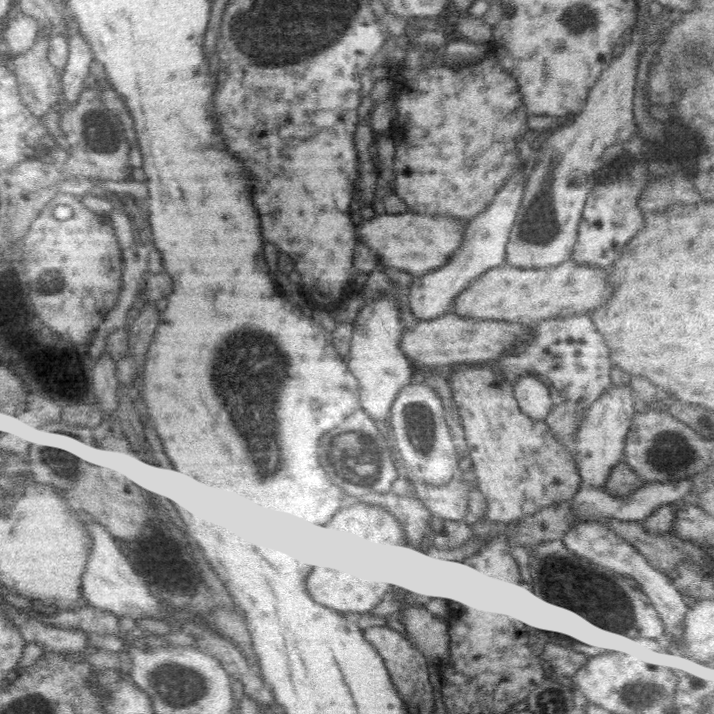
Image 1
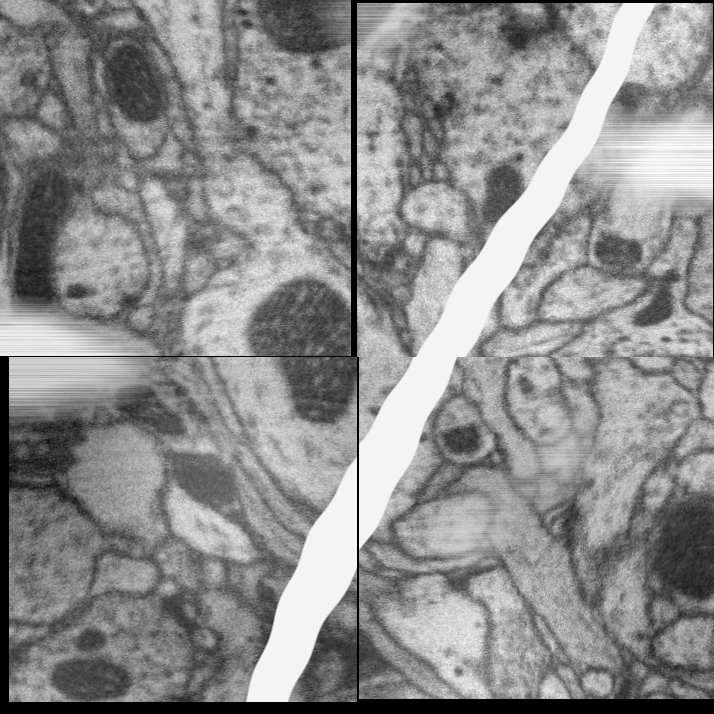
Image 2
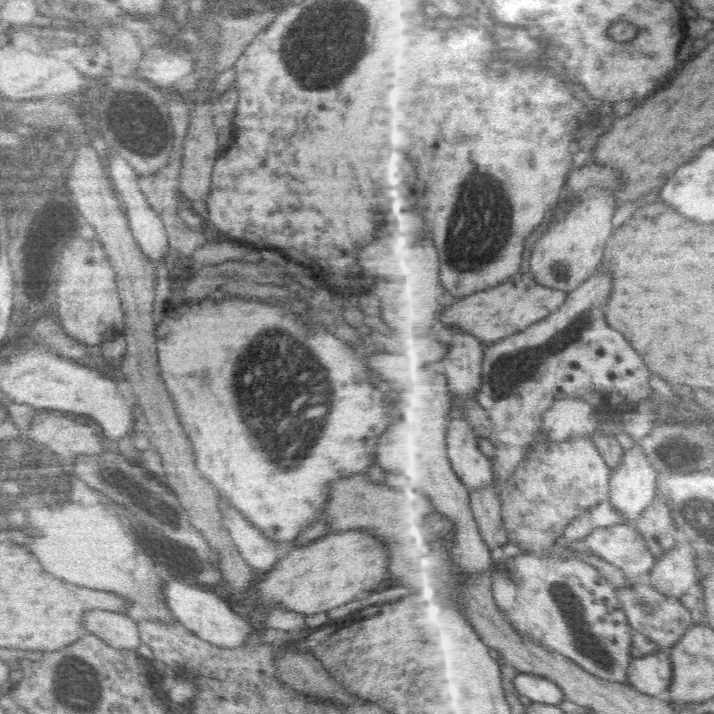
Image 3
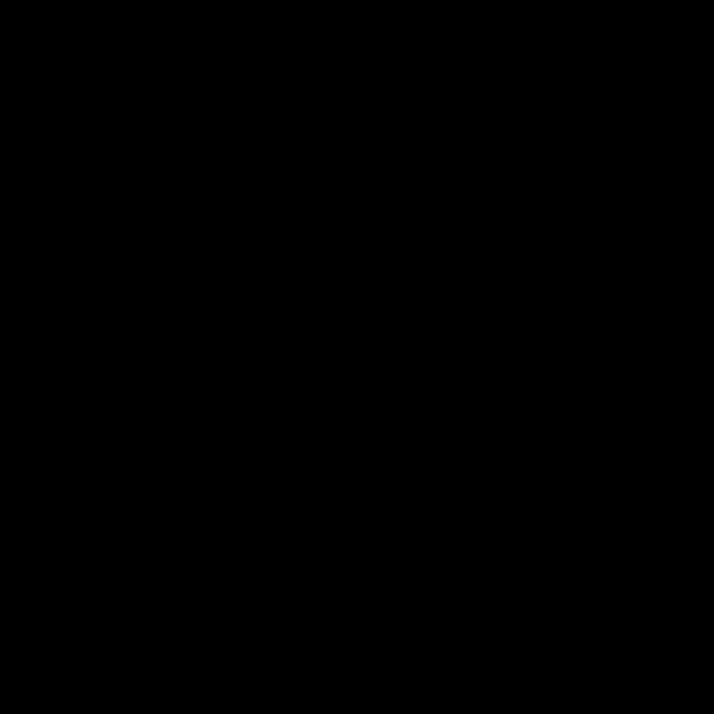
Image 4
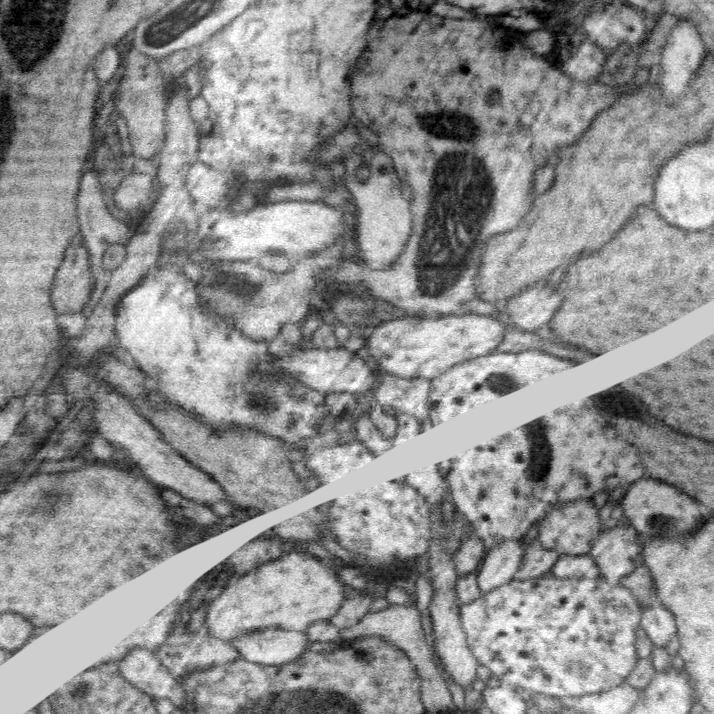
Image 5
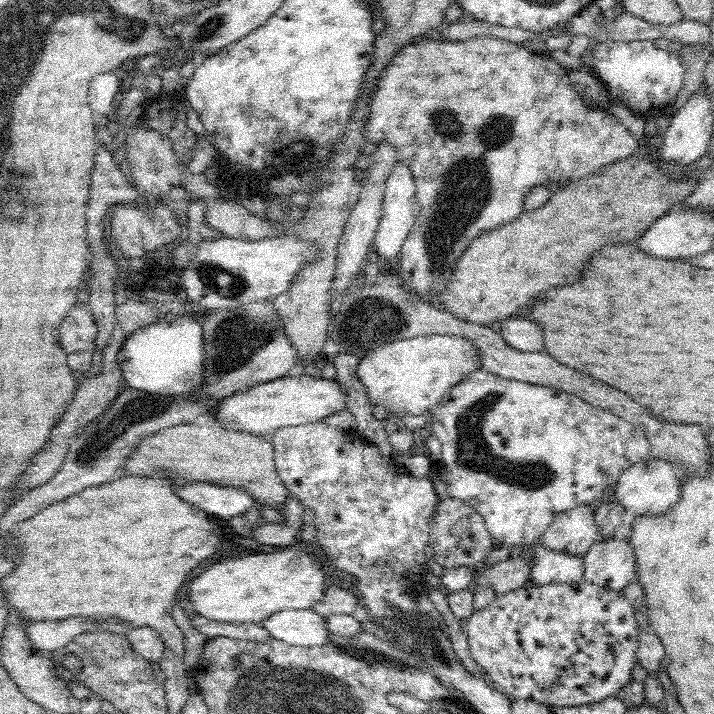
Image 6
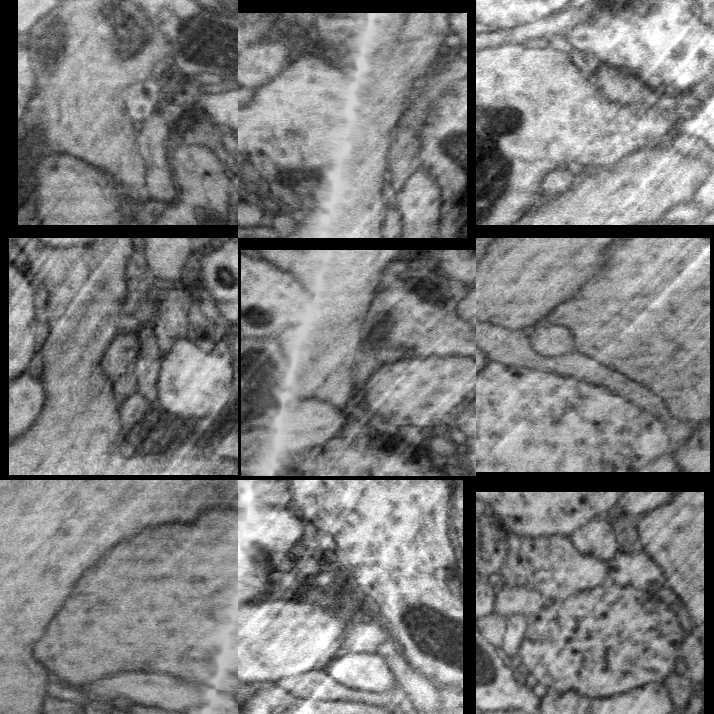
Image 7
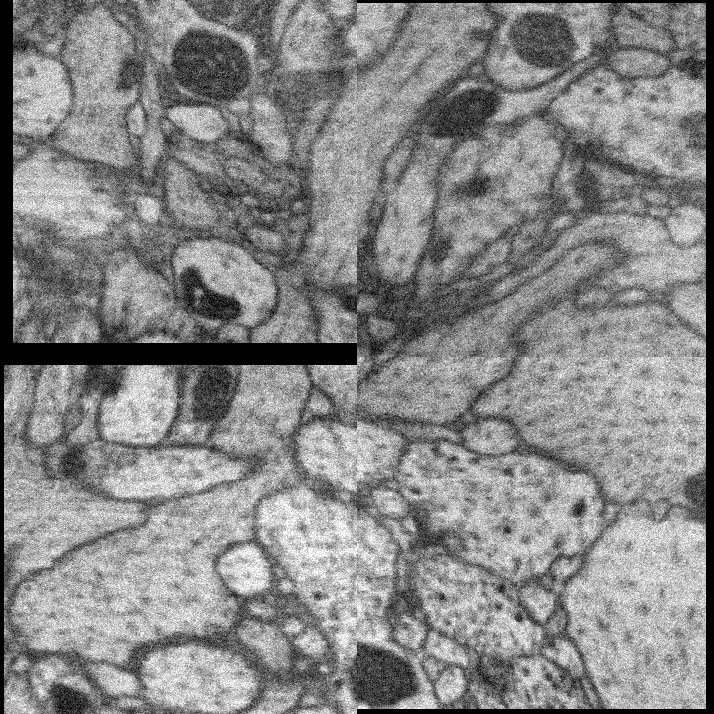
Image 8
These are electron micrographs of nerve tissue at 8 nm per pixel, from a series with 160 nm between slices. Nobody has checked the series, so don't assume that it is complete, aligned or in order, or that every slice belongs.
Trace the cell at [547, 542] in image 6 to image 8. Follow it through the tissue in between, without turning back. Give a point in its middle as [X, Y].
[539, 604]

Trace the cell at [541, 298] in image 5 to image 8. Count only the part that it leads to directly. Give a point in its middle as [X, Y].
[491, 438]

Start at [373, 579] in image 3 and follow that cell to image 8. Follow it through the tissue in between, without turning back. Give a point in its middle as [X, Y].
[213, 680]

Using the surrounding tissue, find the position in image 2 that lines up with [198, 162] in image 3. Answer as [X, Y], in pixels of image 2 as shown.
[195, 127]

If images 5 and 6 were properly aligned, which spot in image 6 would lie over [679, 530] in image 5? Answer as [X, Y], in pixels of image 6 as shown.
[682, 515]

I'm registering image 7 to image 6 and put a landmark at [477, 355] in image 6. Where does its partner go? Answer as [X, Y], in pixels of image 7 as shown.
[512, 343]

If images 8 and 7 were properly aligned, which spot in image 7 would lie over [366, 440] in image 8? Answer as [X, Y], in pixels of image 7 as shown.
[431, 390]

